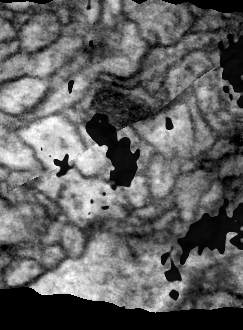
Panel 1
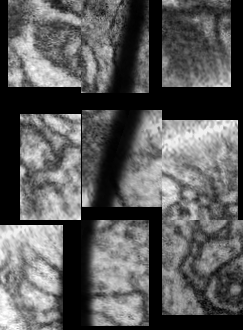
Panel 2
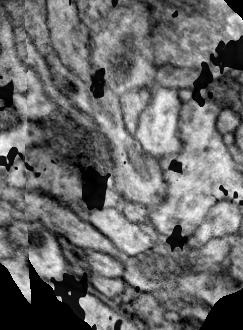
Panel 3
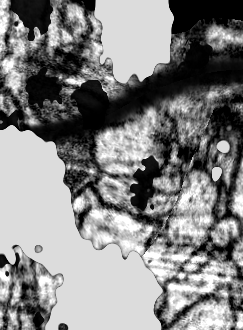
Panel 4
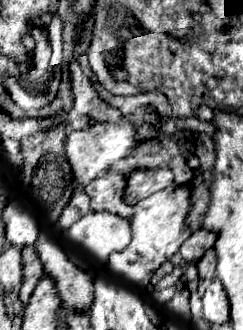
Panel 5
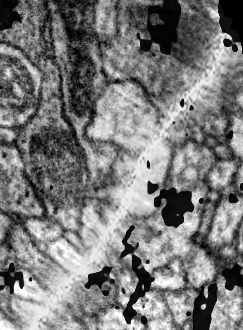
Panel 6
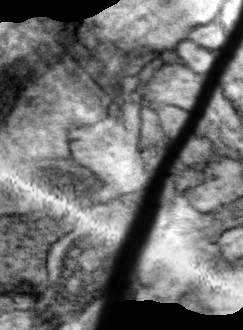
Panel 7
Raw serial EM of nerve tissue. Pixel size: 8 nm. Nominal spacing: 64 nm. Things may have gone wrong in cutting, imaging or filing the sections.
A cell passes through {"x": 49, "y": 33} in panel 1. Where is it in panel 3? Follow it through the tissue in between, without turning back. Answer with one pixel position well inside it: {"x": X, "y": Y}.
{"x": 107, "y": 265}

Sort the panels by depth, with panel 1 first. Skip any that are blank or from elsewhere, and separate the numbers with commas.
1, 5, 4, 7, 6, 2, 3

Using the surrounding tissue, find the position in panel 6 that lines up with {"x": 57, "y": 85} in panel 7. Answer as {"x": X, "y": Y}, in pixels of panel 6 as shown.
{"x": 175, "y": 71}

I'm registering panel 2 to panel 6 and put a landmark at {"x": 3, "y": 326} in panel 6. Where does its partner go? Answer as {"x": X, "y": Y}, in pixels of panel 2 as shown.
{"x": 4, "y": 307}

